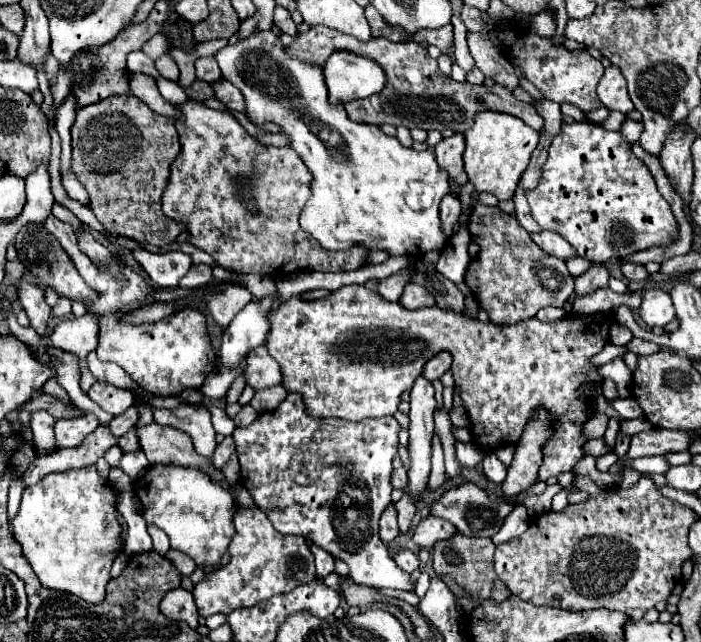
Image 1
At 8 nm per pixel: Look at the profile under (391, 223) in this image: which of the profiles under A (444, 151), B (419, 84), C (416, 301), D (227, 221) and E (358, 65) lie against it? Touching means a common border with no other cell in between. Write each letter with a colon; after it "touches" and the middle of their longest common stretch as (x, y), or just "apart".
A: touches (440, 169)
B: touches (357, 122)
C: apart
D: touches (306, 203)
E: touches (326, 93)

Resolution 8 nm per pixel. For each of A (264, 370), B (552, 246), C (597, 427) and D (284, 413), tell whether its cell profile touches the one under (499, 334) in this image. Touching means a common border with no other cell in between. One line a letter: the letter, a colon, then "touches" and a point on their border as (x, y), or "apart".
A: touches (276, 362)
B: apart
C: touches (584, 424)
D: touches (333, 417)

